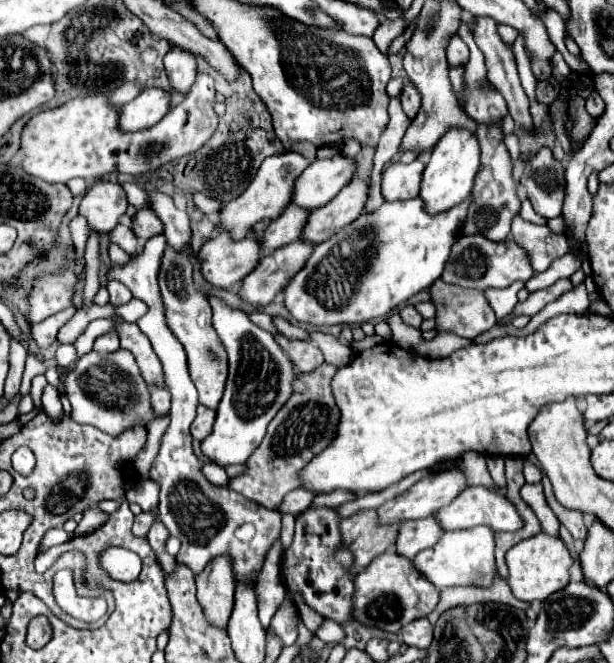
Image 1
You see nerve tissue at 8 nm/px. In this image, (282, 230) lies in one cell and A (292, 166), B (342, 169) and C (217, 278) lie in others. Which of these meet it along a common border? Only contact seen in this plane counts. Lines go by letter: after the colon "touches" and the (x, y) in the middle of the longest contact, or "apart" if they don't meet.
A: touches (279, 214)
B: touches (299, 206)
C: touches (261, 247)

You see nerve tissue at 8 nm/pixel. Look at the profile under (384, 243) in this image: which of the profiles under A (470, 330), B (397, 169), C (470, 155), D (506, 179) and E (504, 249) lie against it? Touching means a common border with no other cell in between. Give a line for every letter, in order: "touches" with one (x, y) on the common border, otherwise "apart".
A: touches (433, 282)
B: touches (401, 200)
C: touches (443, 210)
D: touches (465, 215)
E: touches (449, 255)

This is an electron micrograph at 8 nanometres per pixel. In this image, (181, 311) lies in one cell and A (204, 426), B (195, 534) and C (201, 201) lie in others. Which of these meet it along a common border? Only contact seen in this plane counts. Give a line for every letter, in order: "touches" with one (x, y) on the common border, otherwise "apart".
A: touches (206, 406)
B: touches (170, 328)
C: apart

